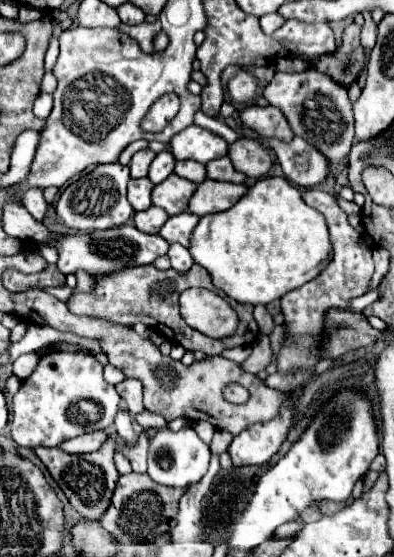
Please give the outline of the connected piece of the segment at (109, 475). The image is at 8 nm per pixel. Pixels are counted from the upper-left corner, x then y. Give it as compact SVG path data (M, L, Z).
M111 434L107 438L107 442L97 452L91 452L91 454L67 454L61 448L43 448L43 446L35 448L35 454L41 458L41 462L51 472L53 480L65 492L71 506L83 518L99 520L101 514L105 514L107 506L111 504L111 494L115 492L115 486L117 486L117 480L119 480L119 472L117 472L115 462L113 462L115 440L117 440L117 436Z

